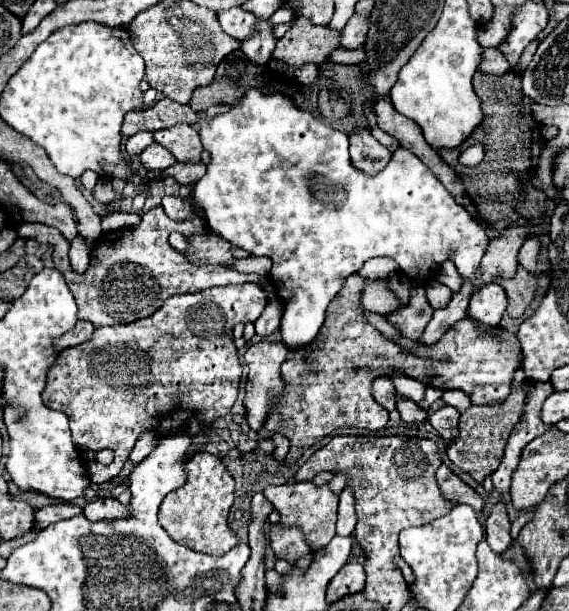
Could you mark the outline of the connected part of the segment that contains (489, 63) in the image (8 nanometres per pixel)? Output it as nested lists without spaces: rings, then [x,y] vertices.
[[[486,48],[482,64],[480,64],[478,70],[486,72],[486,74],[502,76],[502,74],[506,74],[510,70],[510,62],[508,62],[508,58],[498,48]]]

